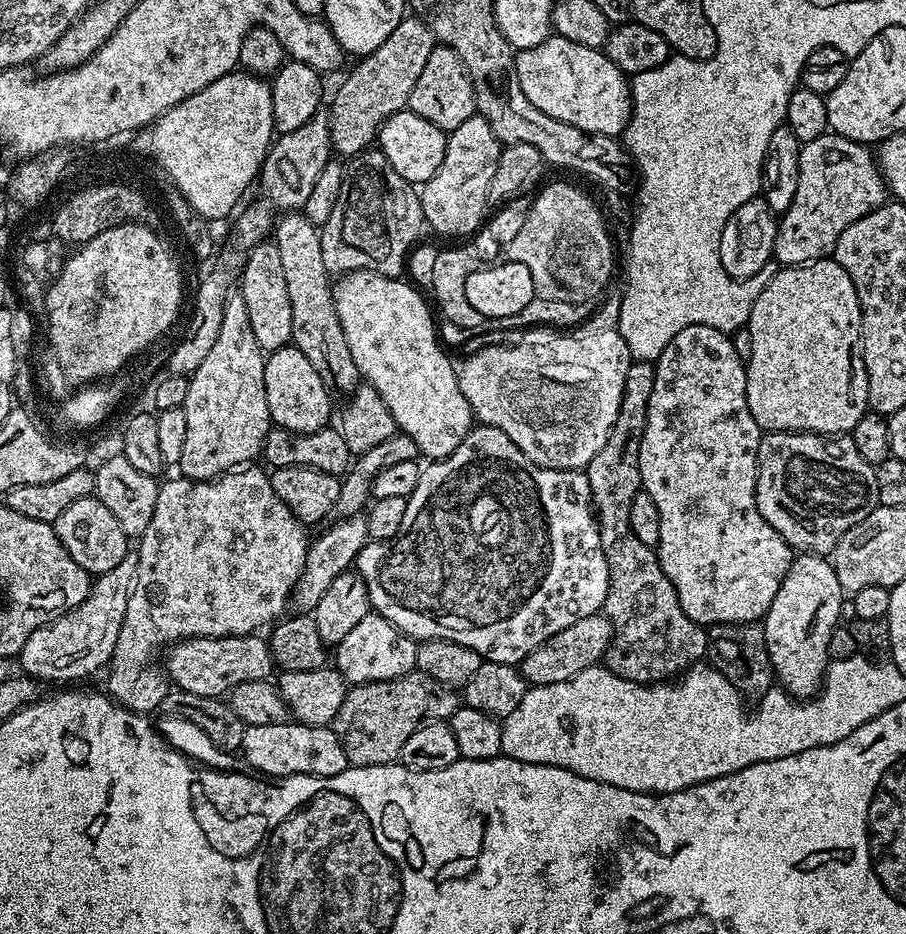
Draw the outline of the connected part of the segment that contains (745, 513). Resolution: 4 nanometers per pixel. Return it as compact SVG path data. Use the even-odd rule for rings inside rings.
M686 326L670 338L666 350L654 361L654 390L650 390L648 417L644 433L640 439L638 450L638 470L640 471L640 487L650 498L654 498L654 506L658 506L658 540L656 541L656 556L660 559L666 578L674 586L678 594L678 602L695 624L711 626L713 624L755 624L763 621L764 615L770 610L770 602L774 602L774 594L782 586L786 574L794 559L793 549L776 533L774 526L758 514L756 505L756 451L760 445L762 429L754 422L754 414L748 409L746 398L746 378L748 369L742 359L742 352L732 345L733 337L726 332L714 330L714 326Z

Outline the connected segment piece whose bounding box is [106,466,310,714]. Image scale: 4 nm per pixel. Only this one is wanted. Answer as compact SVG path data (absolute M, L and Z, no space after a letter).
M244 466L239 470L225 472L223 476L217 476L214 480L203 482L175 478L176 480L163 481L160 484L158 502L154 502L154 518L150 518L150 526L146 526L146 530L138 538L140 561L136 567L136 581L132 587L130 602L126 602L126 618L122 622L122 630L118 630L118 646L114 646L114 654L106 668L106 673L108 672L107 695L126 710L152 714L159 709L162 698L166 698L166 694L170 691L170 681L161 664L162 653L169 646L179 644L182 640L191 640L194 636L251 636L259 633L263 624L271 625L285 615L284 607L286 609L289 607L292 591L308 557L309 529L300 523L300 519L290 511L286 502L282 502L282 498L274 494L274 486L269 473L263 467L260 467L261 469L256 467Z

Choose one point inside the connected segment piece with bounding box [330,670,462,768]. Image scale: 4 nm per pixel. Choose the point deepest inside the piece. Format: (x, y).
(376, 718)

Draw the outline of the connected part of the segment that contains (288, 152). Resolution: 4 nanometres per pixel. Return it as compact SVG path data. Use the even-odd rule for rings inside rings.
M321 110L310 118L310 122L298 126L298 130L277 135L272 141L264 164L260 167L258 189L281 213L303 209L306 198L310 198L314 190L314 182L318 182L318 174L333 159L332 139L330 138L330 122L327 111Z

